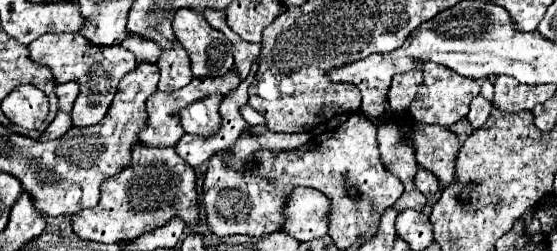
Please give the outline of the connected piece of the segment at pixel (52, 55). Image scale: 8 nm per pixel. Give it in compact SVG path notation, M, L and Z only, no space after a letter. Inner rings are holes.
M71 32L71 34L43 34L37 40L33 40L29 44L29 58L41 66L51 68L55 84L63 84L63 82L79 82L81 84L81 94L75 100L73 106L73 126L77 128L85 128L91 126L99 120L103 120L103 116L107 114L107 100L101 102L101 96L109 96L109 82L111 82L111 100L117 94L117 84L119 80L137 68L135 56L131 52L127 52L123 46L111 46L111 48L99 48L99 46L91 46L89 40L85 40L79 32Z

